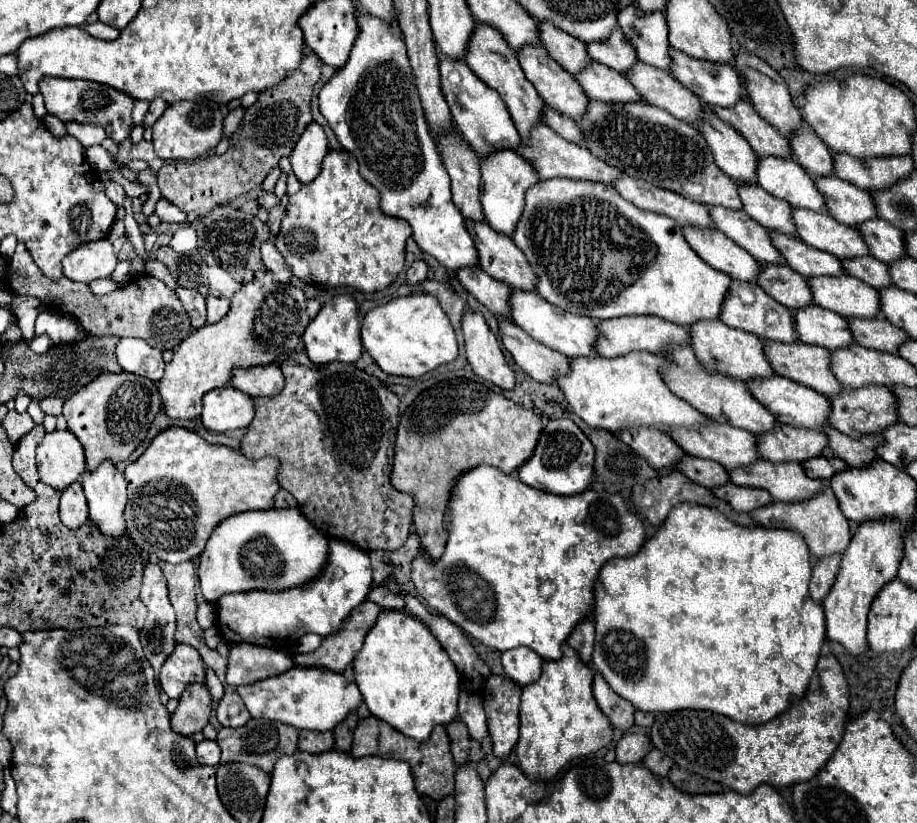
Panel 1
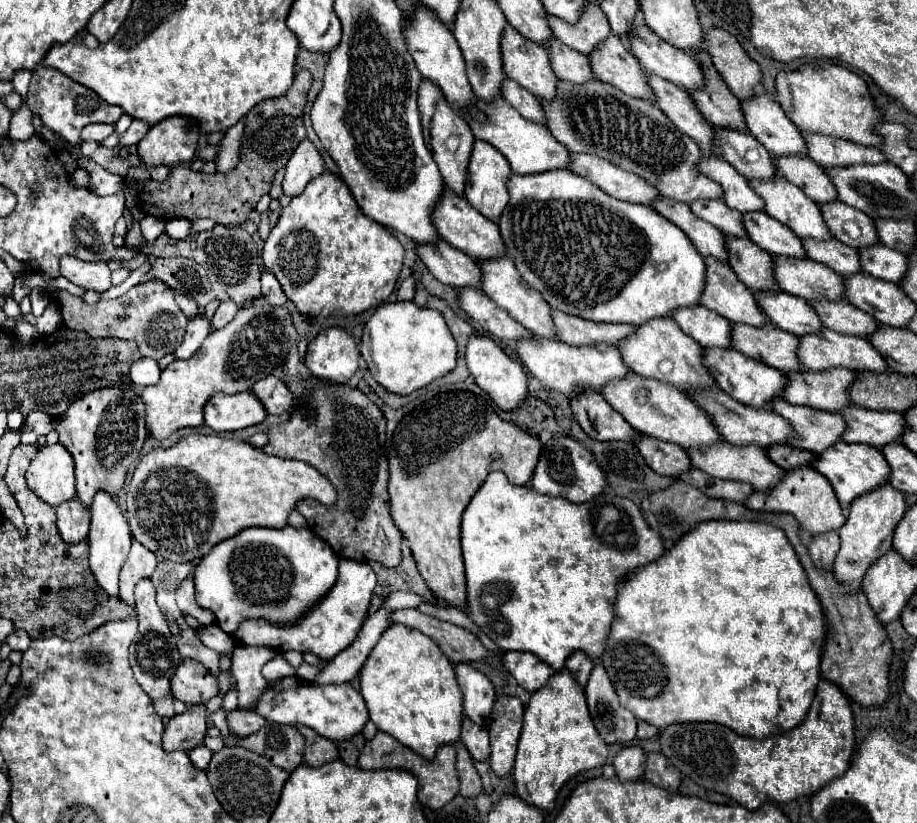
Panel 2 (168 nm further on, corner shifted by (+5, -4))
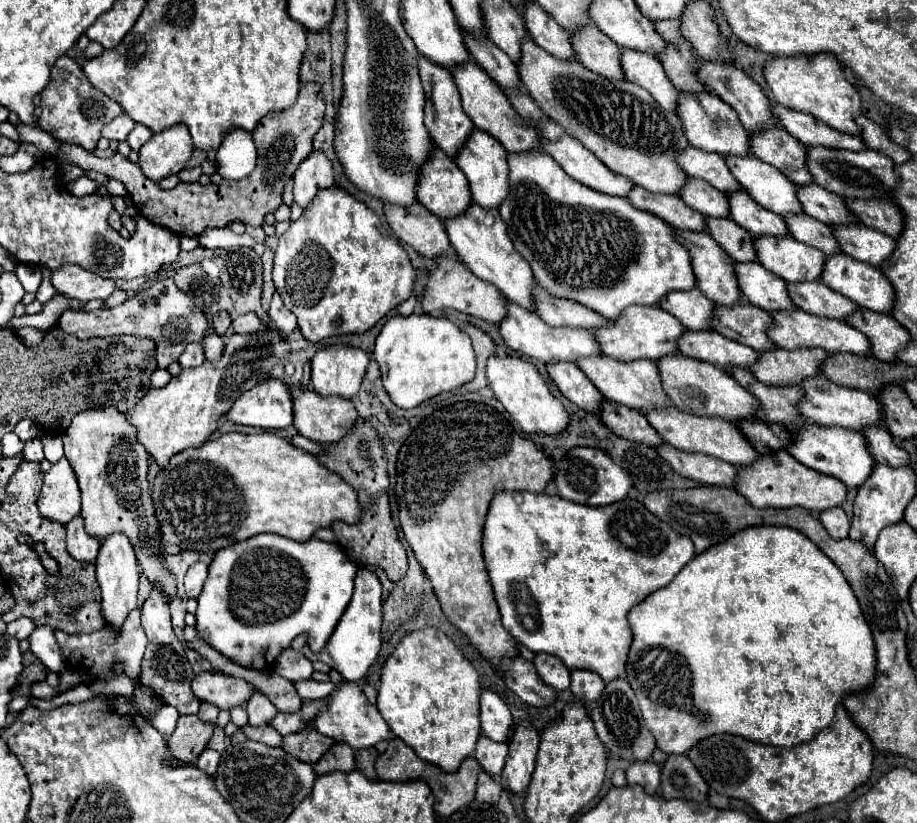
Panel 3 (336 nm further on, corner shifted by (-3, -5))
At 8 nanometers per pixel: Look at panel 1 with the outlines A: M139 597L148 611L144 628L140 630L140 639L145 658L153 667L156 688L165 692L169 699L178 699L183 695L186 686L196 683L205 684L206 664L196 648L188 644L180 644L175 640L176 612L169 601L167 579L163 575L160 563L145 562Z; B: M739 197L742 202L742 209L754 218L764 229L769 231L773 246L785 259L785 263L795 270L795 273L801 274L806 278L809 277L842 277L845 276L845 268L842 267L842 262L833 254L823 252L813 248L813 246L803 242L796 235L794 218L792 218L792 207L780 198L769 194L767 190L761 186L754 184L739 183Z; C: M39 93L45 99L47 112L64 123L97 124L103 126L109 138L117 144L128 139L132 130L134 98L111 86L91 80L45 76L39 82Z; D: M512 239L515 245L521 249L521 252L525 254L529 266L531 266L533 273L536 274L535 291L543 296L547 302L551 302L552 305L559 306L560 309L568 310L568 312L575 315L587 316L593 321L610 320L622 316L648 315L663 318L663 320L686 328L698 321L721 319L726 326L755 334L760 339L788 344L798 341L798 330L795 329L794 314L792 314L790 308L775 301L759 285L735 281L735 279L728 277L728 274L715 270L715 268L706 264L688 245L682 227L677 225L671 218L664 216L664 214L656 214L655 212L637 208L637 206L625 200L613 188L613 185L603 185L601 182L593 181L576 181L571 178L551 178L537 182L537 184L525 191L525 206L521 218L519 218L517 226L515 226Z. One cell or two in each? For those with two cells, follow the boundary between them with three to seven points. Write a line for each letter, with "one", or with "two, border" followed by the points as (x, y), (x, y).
A: two, border (177, 642), (160, 667), (159, 684), (161, 689)
B: two, border (769, 231), (783, 233), (796, 236)
C: one
D: two, border (732, 279), (722, 300), (719, 312), (720, 318)

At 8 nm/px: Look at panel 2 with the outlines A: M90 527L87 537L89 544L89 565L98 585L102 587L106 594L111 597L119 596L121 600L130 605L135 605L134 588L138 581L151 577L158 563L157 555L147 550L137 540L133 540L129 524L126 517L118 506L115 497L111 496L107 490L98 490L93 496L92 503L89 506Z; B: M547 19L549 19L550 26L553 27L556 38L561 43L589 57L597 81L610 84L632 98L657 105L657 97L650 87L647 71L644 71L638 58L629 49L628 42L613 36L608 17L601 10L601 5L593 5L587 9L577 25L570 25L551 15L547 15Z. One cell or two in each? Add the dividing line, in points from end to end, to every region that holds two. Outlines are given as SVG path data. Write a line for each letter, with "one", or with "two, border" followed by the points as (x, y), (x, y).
A: two, border (133, 540), (119, 570), (119, 595)
B: two, border (611, 33), (600, 46), (589, 57)

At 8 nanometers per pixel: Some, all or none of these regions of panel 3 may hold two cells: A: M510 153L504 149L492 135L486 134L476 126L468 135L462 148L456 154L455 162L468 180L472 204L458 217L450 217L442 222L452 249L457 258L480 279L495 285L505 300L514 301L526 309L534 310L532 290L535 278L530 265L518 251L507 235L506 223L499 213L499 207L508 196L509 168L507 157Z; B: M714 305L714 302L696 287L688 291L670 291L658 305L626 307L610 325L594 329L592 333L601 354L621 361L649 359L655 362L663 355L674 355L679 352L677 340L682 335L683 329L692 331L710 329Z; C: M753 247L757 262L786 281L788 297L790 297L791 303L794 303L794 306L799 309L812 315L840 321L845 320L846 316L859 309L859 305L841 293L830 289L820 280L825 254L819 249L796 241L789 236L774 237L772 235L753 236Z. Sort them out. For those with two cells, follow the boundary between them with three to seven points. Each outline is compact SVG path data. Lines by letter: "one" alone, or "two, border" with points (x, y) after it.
A: two, border (472, 202), (485, 207), (498, 208)
B: two, border (658, 304), (671, 314), (685, 328)
C: two, border (819, 280), (801, 280), (787, 284)

